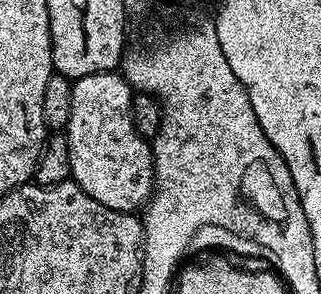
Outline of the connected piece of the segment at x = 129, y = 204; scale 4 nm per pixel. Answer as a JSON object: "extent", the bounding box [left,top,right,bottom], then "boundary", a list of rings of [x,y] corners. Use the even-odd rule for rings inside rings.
{"extent":[65,71,155,212],"boundary":[[[102,71],[74,80],[71,88],[73,110],[65,132],[71,150],[71,179],[93,201],[101,201],[109,209],[138,212],[155,194],[155,153],[152,144],[135,128],[131,84],[122,74]]]}

